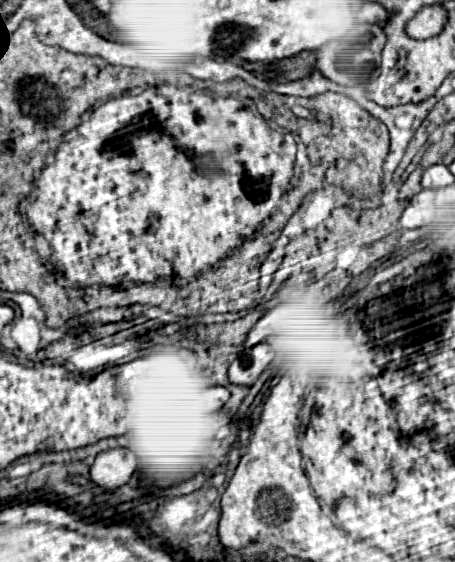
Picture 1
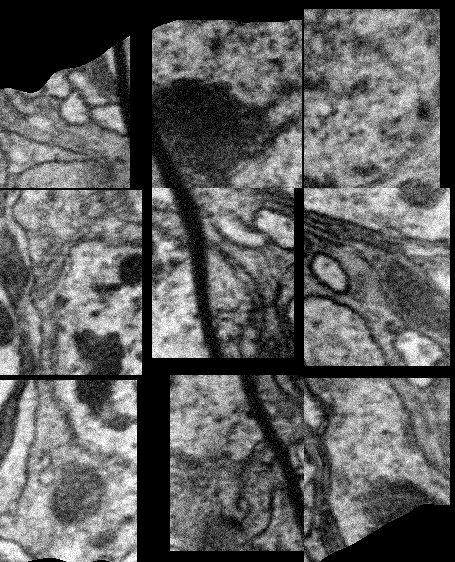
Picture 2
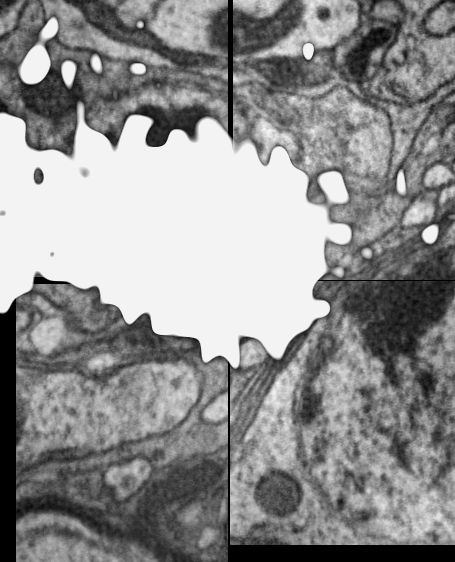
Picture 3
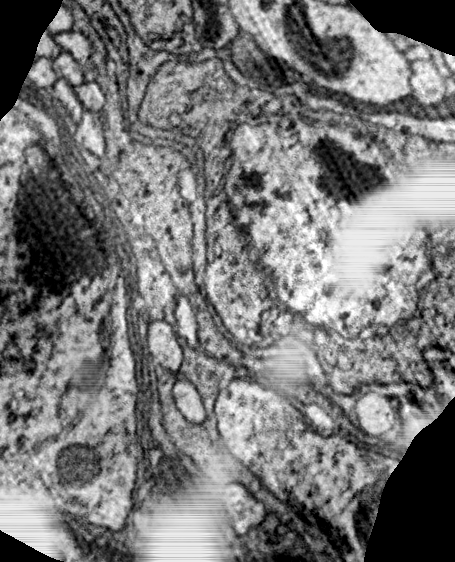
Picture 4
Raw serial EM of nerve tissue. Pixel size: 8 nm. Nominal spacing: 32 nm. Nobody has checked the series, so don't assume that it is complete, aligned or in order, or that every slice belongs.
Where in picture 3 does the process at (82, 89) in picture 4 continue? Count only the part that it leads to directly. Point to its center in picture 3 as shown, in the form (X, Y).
(439, 175)

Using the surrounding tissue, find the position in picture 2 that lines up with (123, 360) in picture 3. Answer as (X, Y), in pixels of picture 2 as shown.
(304, 391)

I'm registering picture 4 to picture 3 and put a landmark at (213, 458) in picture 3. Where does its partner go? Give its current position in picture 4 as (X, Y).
(173, 450)

